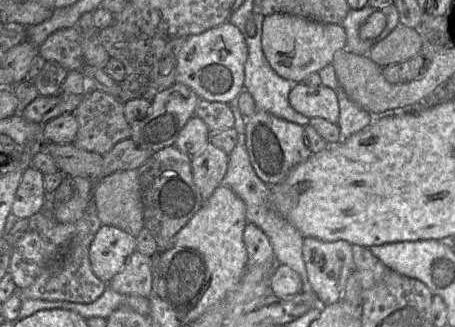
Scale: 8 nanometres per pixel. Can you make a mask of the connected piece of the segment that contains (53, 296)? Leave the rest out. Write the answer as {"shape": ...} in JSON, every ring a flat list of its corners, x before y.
{"shape":[[93,199,83,217,73,223,60,223,56,220,53,210,43,209,29,220,29,230,37,231,47,243,47,260,36,280,30,286,17,291,21,299,67,301,82,304,96,301,103,294,108,283,100,280,93,273,89,259,91,243,102,226]]}

